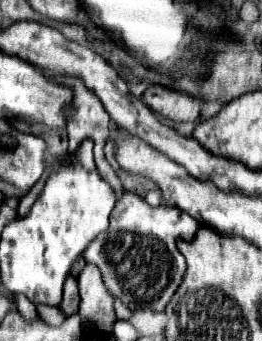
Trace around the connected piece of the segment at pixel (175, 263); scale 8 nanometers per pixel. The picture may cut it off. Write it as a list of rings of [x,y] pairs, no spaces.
[[[124,191],[116,201],[114,219],[116,229],[100,233],[82,253],[84,261],[100,269],[106,289],[130,311],[136,311],[138,307],[154,313],[164,311],[166,303],[182,281],[182,273],[186,271],[186,261],[176,249],[176,239],[194,237],[200,227],[198,221],[194,221],[194,217],[188,213],[168,205],[150,207],[142,197],[130,191]]]

